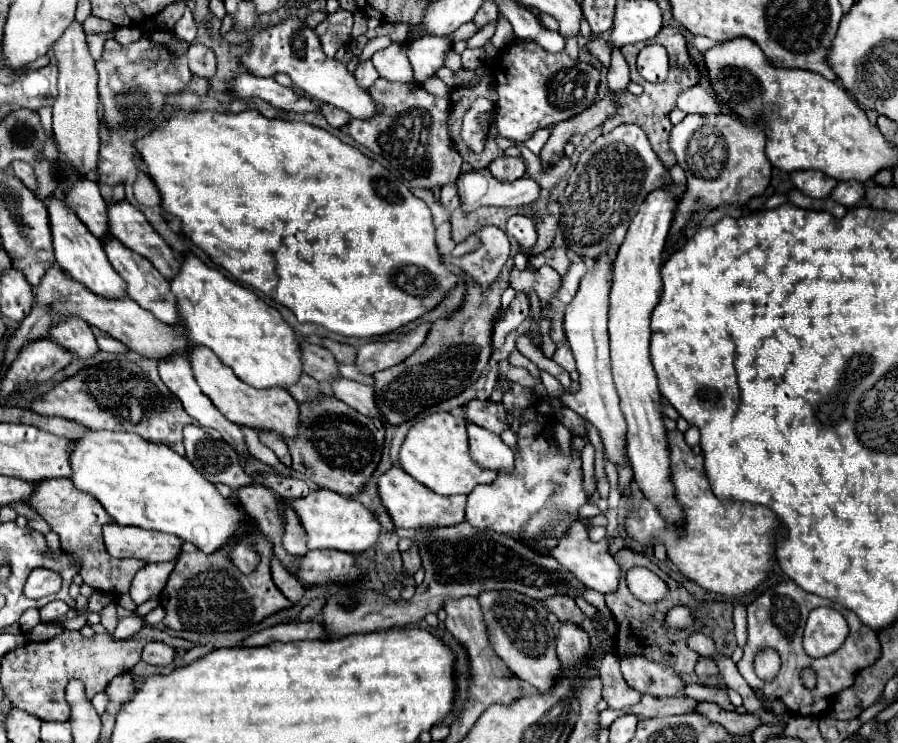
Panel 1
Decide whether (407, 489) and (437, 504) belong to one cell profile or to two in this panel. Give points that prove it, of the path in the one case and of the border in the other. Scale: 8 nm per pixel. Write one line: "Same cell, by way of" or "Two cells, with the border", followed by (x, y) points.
Same cell, by way of (423, 497)

